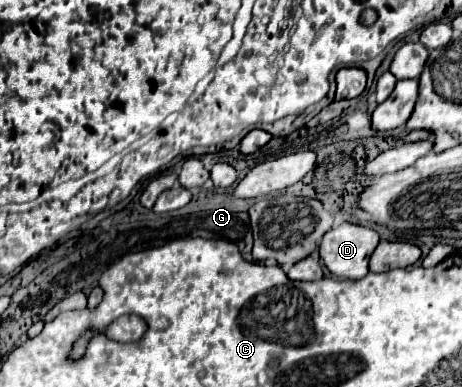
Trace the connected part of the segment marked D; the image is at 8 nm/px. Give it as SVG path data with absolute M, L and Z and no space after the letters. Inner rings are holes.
M361 224L331 228L319 246L319 256L333 276L363 278L369 272L369 256L379 244L379 234Z

